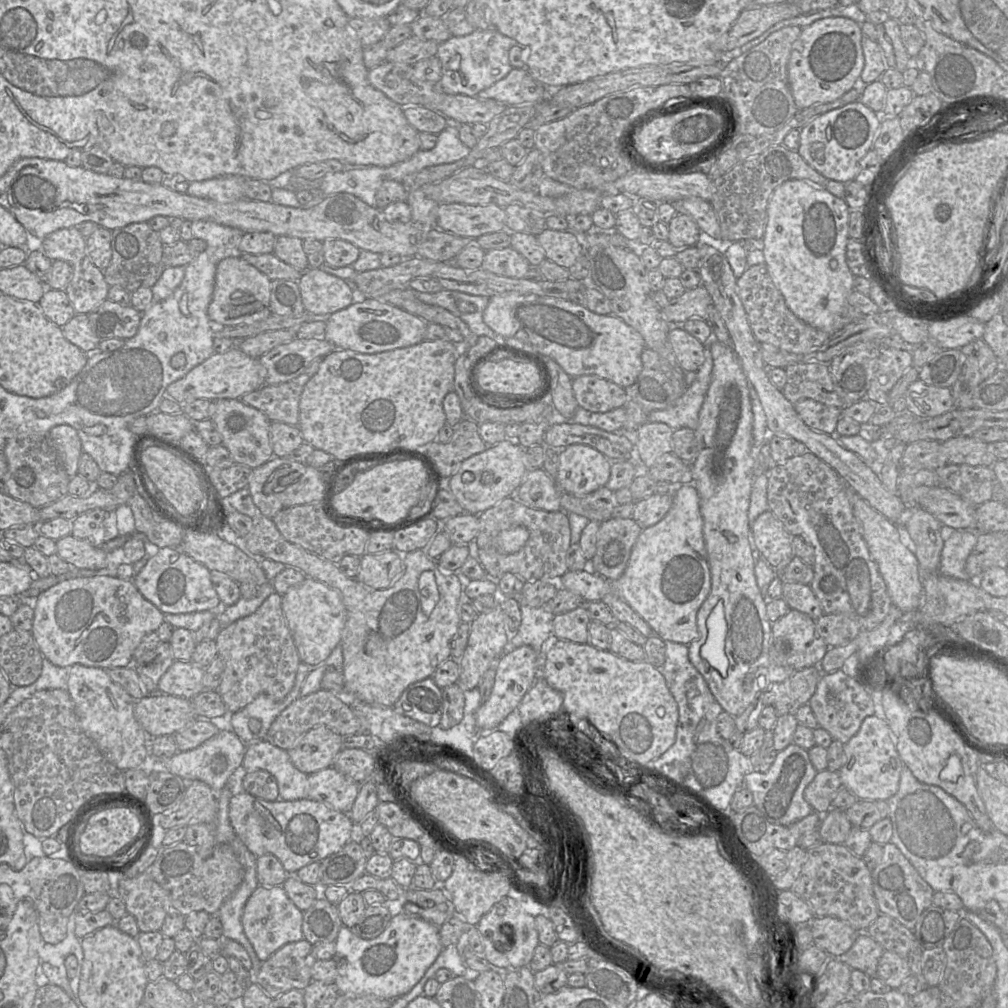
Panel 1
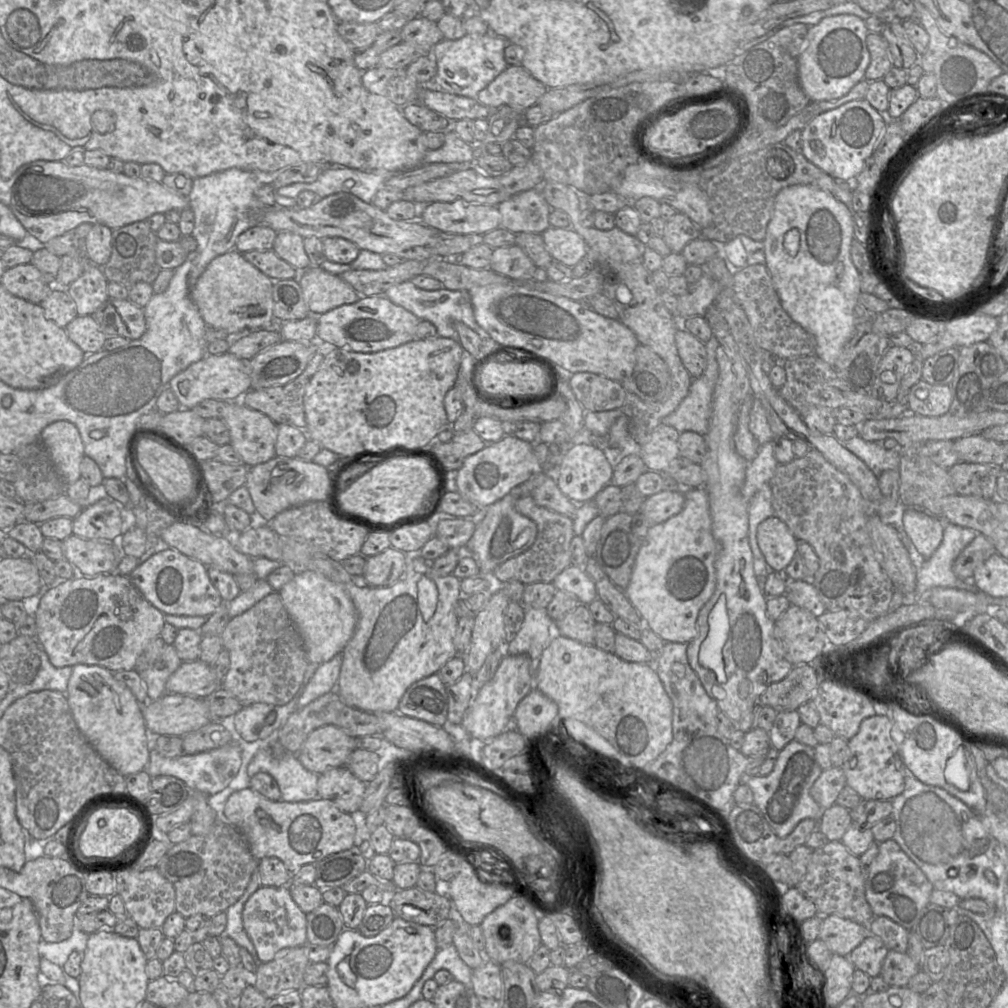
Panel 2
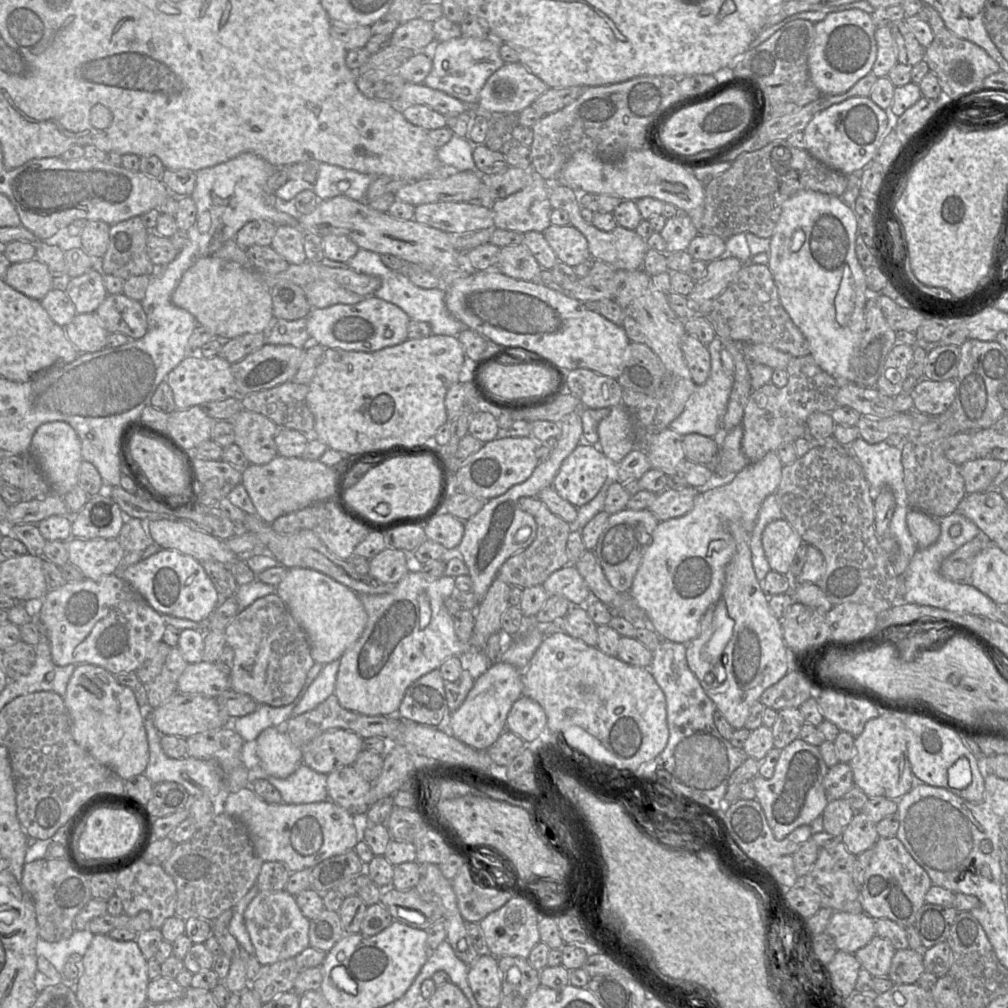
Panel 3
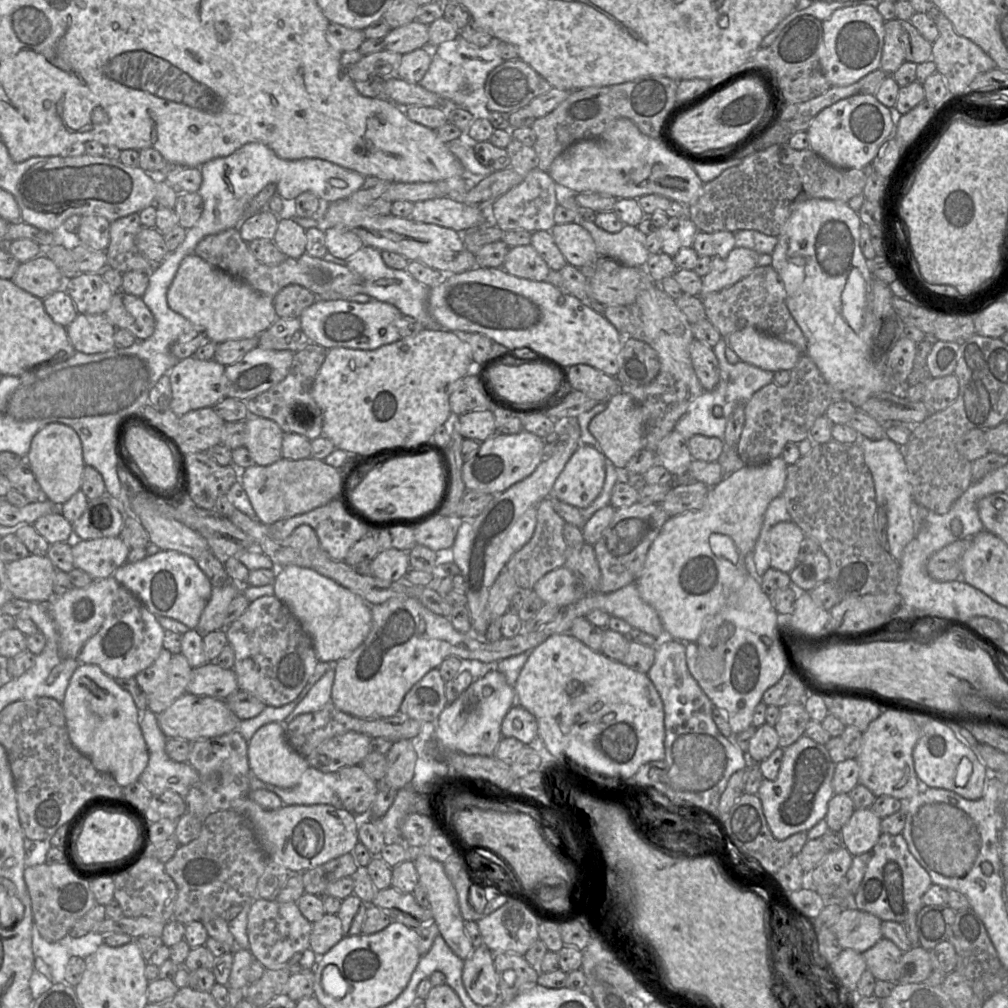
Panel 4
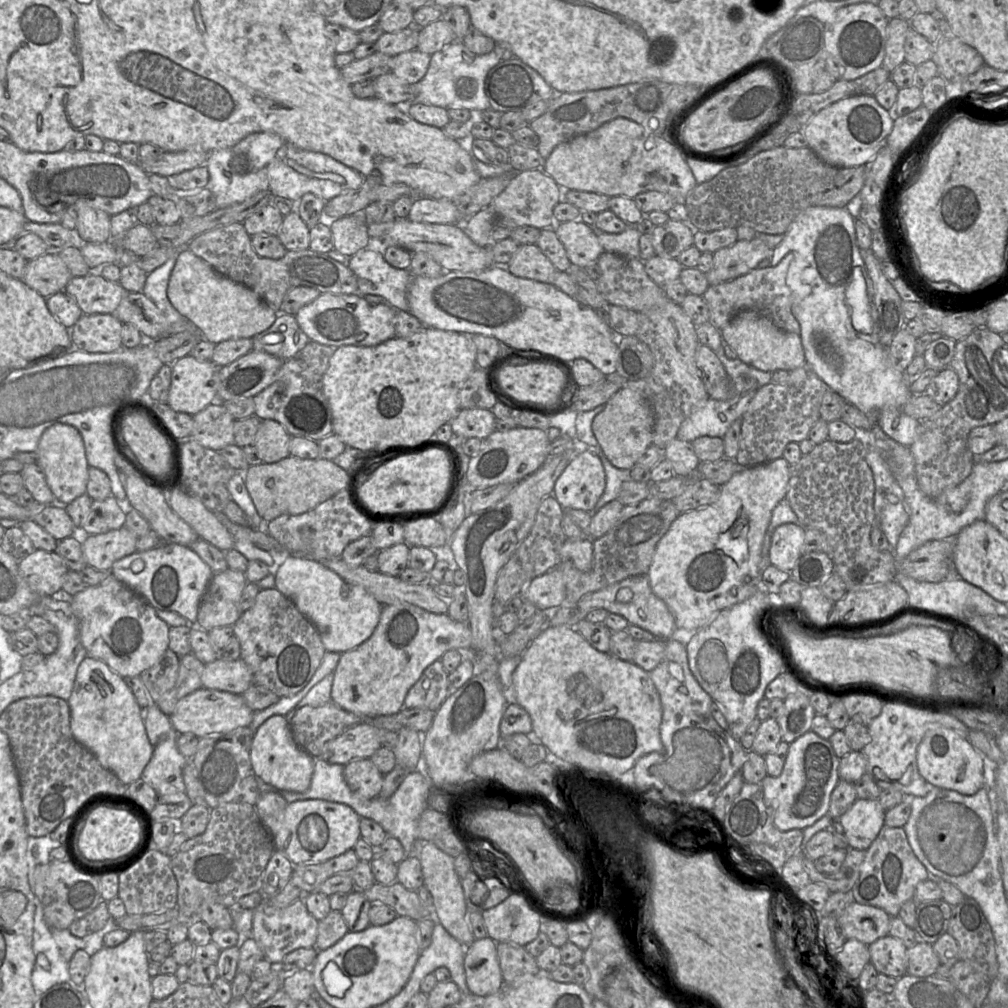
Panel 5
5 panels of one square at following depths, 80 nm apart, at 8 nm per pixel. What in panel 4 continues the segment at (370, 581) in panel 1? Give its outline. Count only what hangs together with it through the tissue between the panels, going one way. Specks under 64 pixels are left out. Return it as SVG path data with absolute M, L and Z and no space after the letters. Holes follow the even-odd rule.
M396 548L381 550L372 559L373 576L385 581L402 579L410 569L408 552Z

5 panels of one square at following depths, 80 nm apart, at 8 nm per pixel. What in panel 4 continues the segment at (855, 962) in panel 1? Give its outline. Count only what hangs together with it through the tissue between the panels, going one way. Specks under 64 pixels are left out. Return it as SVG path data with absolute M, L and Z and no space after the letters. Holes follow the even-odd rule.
M882 937L871 948L862 953L866 969L876 980L896 983L899 976L899 960L903 952L889 939Z

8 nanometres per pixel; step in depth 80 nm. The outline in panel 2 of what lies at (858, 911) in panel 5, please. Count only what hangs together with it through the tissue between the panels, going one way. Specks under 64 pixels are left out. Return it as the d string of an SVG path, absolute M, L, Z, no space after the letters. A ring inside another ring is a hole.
M829 915L823 917L818 939L822 940L833 954L847 957L868 935L868 925Z

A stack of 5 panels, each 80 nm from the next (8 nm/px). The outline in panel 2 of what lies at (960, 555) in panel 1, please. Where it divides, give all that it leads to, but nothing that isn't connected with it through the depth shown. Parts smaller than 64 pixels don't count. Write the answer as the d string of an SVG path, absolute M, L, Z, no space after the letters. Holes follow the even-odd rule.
M941 518L941 523L944 528L941 544L918 568L916 589L909 600L928 601L928 591L935 587L978 592L974 582L958 579L952 568L958 555L979 533L974 529L952 524L945 518Z

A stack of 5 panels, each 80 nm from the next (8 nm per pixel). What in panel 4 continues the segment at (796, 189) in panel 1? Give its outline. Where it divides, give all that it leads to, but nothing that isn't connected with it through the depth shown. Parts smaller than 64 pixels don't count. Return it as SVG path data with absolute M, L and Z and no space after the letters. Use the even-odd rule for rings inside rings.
M812 198L801 201L792 207L790 215L778 237L778 242L771 254L771 266L779 274L786 293L786 305L792 317L802 330L807 339L806 354L815 362L825 380L836 390L846 390L842 392L843 398L849 401L857 409L872 395L881 392L890 392L892 388L888 385L883 372L878 370L869 360L868 348L871 335L874 330L874 315L872 313L872 275L868 269L868 261L863 256L860 245L861 220L858 213L852 210L847 202L834 201L828 199Z

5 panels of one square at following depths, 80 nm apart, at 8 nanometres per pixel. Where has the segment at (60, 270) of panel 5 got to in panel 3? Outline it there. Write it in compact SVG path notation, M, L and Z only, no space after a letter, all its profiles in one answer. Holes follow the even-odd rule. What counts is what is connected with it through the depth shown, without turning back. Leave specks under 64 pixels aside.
M35 258L11 264L3 280L14 290L38 301L54 289L53 276L48 267Z

